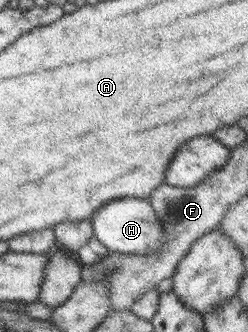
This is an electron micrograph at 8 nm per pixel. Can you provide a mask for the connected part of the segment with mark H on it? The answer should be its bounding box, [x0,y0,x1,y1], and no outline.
[89,197,164,256]

